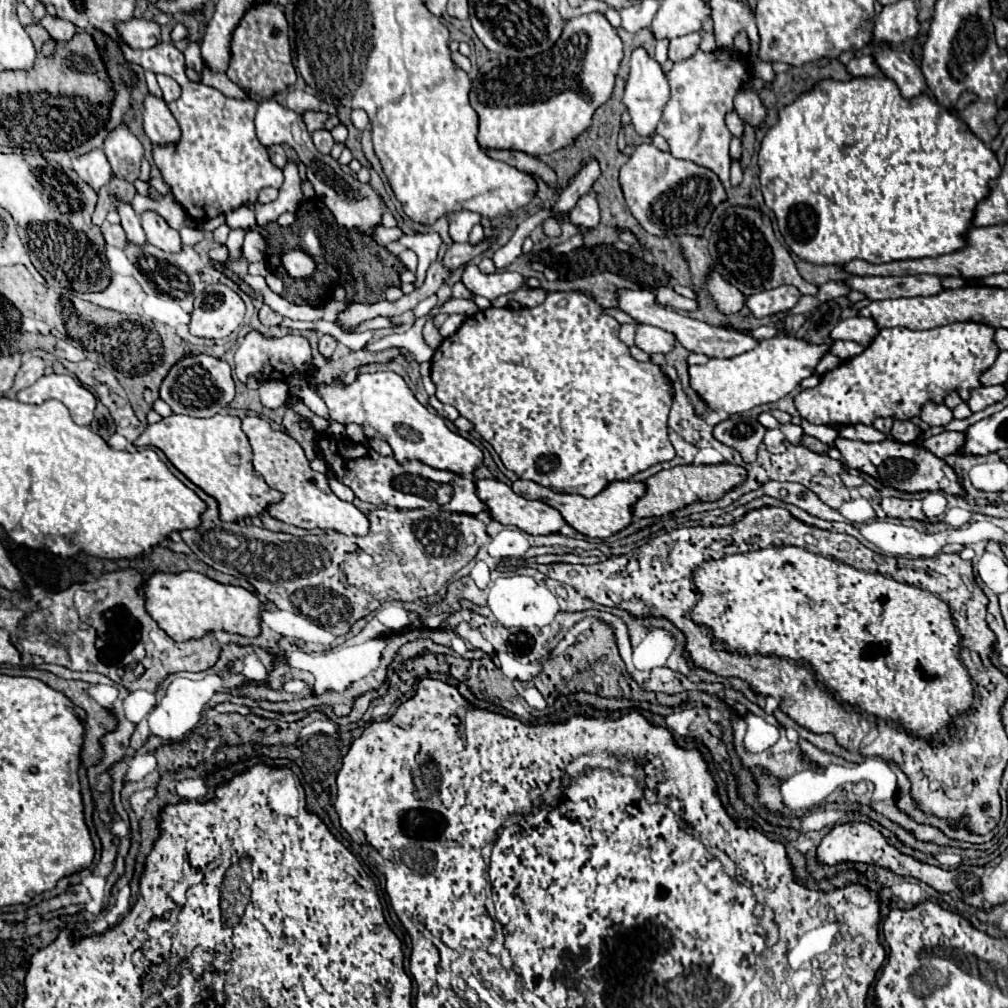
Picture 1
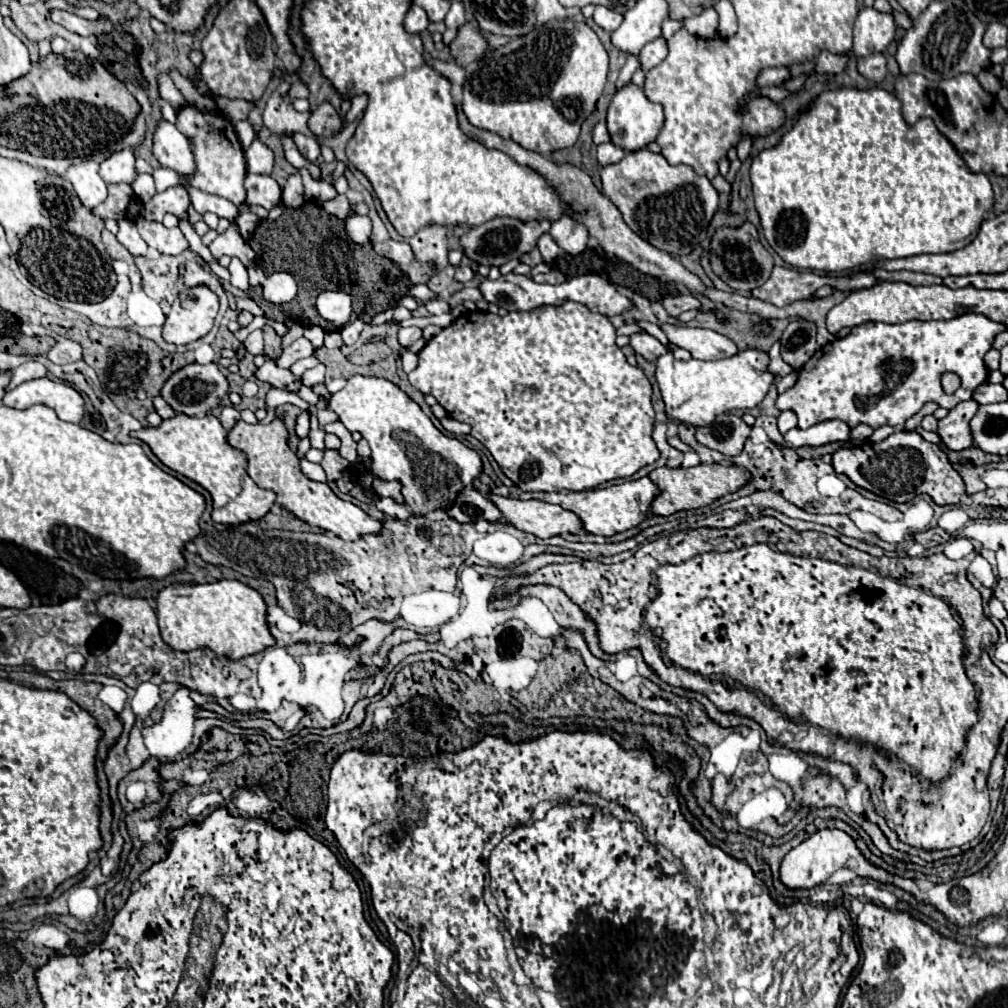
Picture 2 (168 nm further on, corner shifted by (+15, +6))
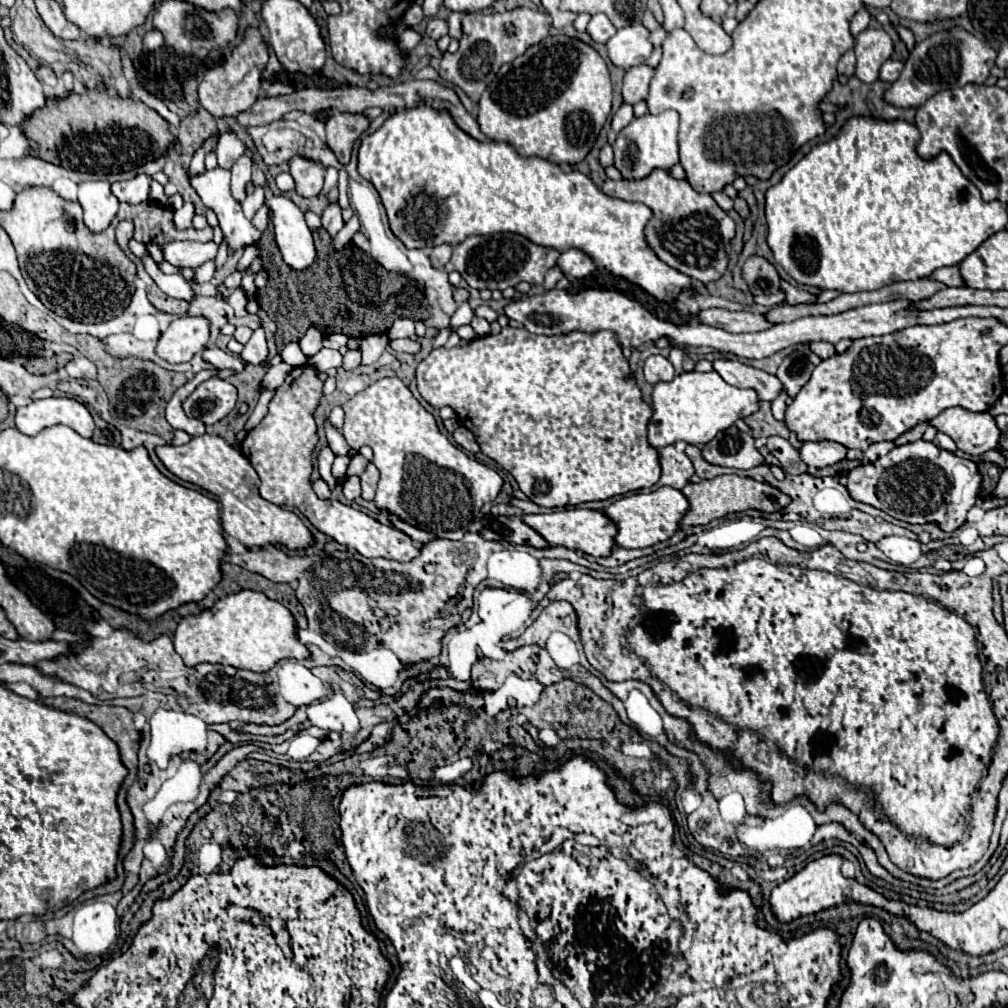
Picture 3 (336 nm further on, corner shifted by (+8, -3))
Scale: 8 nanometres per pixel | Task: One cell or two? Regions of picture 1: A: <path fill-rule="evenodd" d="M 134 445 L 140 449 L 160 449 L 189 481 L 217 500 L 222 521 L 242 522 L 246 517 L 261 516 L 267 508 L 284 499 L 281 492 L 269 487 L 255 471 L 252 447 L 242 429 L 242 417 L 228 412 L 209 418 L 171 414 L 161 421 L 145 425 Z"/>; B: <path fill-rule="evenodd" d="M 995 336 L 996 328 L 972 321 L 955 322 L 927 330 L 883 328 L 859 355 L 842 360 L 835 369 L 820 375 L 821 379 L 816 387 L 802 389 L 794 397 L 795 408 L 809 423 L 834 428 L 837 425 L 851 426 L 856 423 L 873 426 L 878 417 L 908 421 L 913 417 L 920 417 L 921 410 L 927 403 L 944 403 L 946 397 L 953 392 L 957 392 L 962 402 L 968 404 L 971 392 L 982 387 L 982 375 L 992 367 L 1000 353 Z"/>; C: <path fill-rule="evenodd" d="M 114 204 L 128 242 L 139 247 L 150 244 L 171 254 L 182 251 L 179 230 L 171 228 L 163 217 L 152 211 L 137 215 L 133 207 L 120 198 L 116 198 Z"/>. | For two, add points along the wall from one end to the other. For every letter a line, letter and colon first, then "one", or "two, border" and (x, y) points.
A: one
B: one
C: two, border (138, 215), (143, 229), (148, 243)

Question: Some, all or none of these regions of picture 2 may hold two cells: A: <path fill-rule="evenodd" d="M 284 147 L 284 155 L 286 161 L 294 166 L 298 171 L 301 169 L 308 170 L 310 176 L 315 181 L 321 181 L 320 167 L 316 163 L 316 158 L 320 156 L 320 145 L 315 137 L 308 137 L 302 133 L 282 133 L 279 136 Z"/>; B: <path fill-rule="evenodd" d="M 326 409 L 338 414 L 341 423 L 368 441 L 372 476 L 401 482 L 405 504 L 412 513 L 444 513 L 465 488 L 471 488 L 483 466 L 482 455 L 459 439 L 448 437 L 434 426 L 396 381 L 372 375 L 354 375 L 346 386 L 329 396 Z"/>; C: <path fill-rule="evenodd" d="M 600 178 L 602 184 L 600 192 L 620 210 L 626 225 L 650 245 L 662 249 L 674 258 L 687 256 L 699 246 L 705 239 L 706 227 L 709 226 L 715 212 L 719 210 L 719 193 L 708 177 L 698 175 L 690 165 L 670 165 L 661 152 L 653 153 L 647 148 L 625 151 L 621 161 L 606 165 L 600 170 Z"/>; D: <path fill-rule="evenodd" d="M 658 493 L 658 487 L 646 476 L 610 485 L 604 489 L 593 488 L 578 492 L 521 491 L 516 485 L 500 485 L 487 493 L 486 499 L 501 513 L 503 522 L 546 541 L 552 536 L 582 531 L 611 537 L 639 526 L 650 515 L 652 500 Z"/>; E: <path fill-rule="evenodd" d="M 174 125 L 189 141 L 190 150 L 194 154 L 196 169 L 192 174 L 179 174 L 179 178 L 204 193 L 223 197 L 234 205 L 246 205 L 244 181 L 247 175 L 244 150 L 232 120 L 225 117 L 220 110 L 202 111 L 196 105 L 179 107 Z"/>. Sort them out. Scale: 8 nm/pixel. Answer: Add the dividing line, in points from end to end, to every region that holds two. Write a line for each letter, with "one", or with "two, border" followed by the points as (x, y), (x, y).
A: two, border (292, 135), (290, 138), (295, 146), (308, 159), (315, 162)
B: one
C: one
D: two, border (492, 492), (502, 496), (536, 498), (559, 504), (579, 519), (583, 530)
E: one

